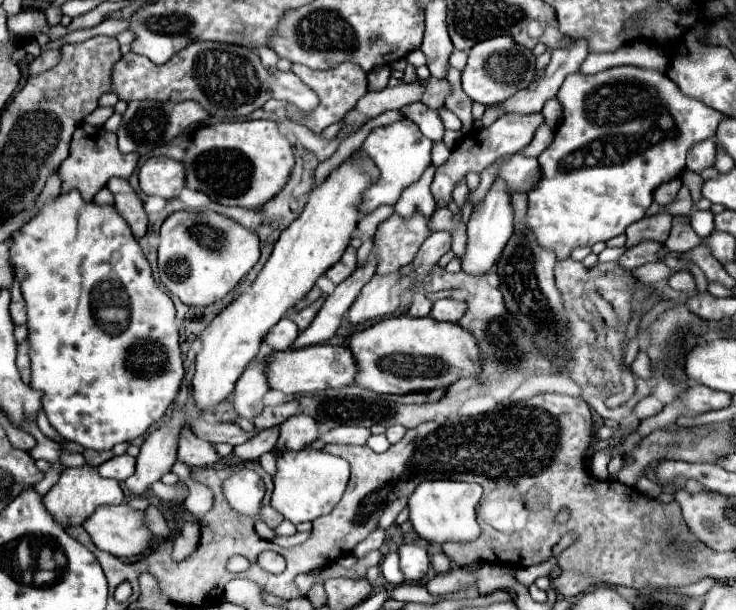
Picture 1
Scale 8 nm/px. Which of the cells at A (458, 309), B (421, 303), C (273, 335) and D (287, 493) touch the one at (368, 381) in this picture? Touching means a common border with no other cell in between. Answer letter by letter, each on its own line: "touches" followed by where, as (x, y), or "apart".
A: touches (443, 321)
B: touches (416, 317)
C: apart
D: apart

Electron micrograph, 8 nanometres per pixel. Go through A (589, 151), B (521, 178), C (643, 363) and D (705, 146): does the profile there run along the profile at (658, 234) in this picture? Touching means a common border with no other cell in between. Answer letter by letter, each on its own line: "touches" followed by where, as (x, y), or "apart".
A: touches (633, 223)
B: apart
C: apart
D: apart

